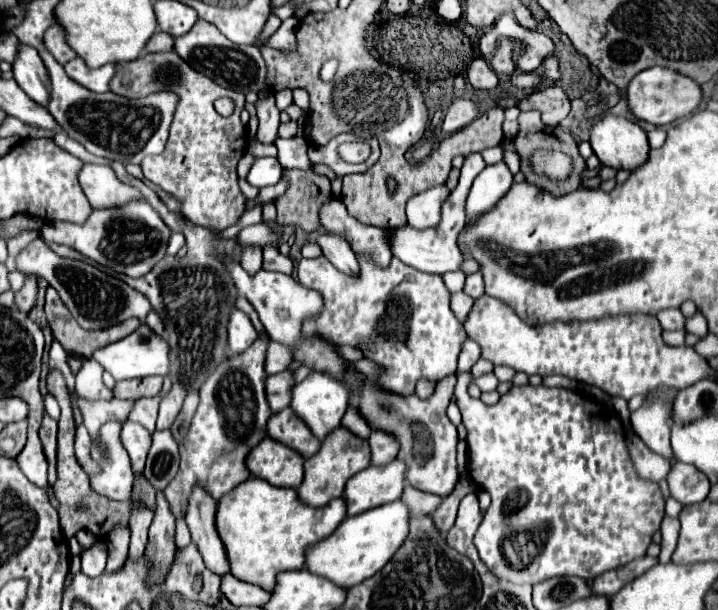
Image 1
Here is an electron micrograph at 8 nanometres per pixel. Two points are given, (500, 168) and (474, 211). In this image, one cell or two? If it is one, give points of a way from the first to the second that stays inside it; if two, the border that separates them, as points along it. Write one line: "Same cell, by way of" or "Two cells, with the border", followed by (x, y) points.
Same cell, by way of (489, 189)

